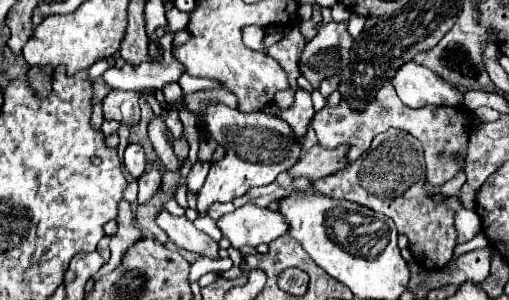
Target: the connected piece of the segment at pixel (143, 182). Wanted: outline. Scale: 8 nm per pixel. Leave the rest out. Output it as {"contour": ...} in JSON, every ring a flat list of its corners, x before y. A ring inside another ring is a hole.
{"contour":[[157,161,149,171,145,171,145,175,141,175,137,179,137,183,139,183,137,203,145,203,147,199,151,199,153,193,157,193,159,185,161,185,161,163]]}

